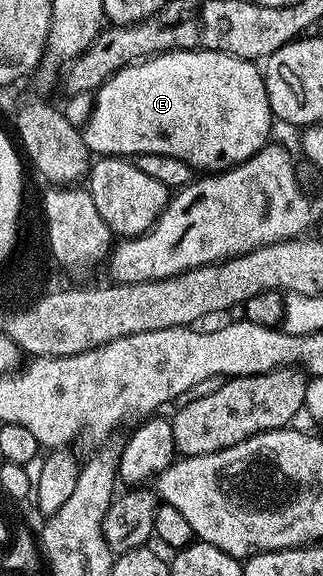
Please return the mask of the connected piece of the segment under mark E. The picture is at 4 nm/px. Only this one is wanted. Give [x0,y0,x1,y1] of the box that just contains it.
[82,49,274,171]

